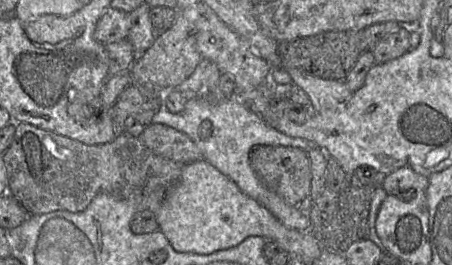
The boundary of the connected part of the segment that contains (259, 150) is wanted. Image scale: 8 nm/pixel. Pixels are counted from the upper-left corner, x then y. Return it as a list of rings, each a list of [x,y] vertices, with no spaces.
[[[254,145],[249,163],[259,180],[290,206],[298,206],[311,191],[311,163],[308,152],[286,146]]]

